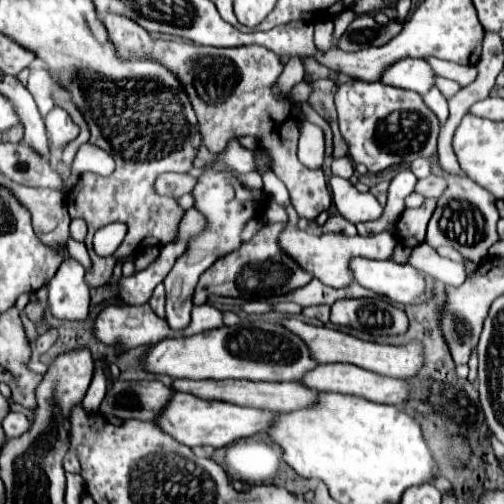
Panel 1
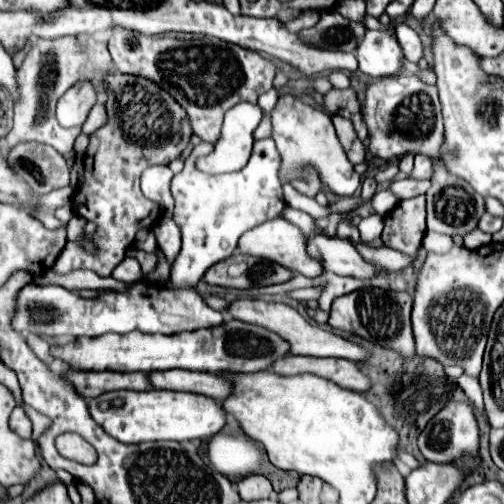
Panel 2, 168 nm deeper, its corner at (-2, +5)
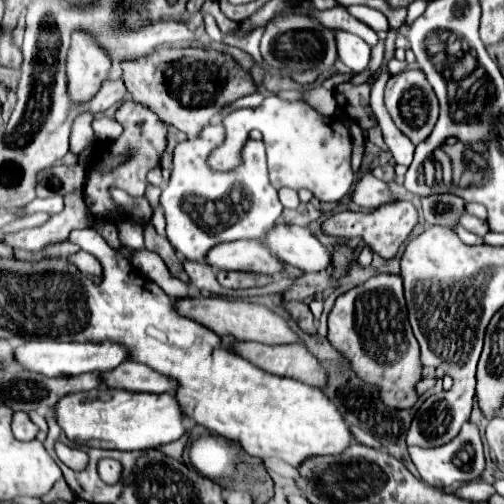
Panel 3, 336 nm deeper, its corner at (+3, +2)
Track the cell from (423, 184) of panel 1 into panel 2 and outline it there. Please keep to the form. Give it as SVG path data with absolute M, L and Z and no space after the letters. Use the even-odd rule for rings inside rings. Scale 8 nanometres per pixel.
M402 179L402 181L390 183L390 189L398 195L398 199L412 199L416 195L426 193L430 189L430 181L428 179L424 179L424 181L420 181L420 179L414 179L414 181Z

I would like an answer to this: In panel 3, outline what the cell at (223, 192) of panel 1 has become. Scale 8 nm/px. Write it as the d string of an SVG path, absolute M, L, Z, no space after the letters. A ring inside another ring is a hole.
M223 124L205 126L195 138L183 140L173 152L173 172L161 194L167 220L167 238L177 252L189 260L203 260L209 248L241 238L261 238L281 216L277 190L269 182L265 146L261 140L247 140L241 162L233 170L219 172L209 168L209 154L225 140Z

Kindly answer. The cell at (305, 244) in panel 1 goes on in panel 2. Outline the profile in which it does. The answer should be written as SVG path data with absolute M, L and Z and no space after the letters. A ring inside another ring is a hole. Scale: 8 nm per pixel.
M276 217L272 221L266 221L266 223L250 229L250 231L246 231L240 237L238 249L242 253L250 253L250 255L258 255L258 257L276 261L276 263L288 267L292 273L302 273L306 277L320 277L324 271L322 263L308 253L308 235L304 235L296 225L288 223L282 217Z

